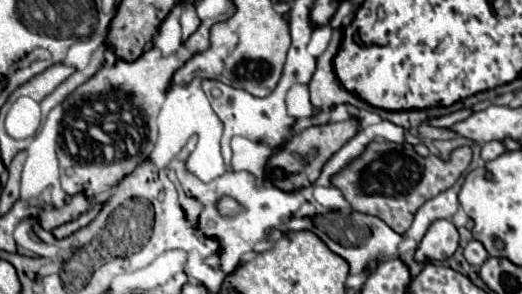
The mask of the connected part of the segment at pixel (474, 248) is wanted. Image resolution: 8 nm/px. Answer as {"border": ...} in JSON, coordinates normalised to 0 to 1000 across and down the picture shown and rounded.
{"border":[[[912,816],[889,840],[887,867],[904,905],[920,905],[920,898],[935,878],[935,857],[931,857],[927,837],[923,837],[920,823],[912,823]]]}

